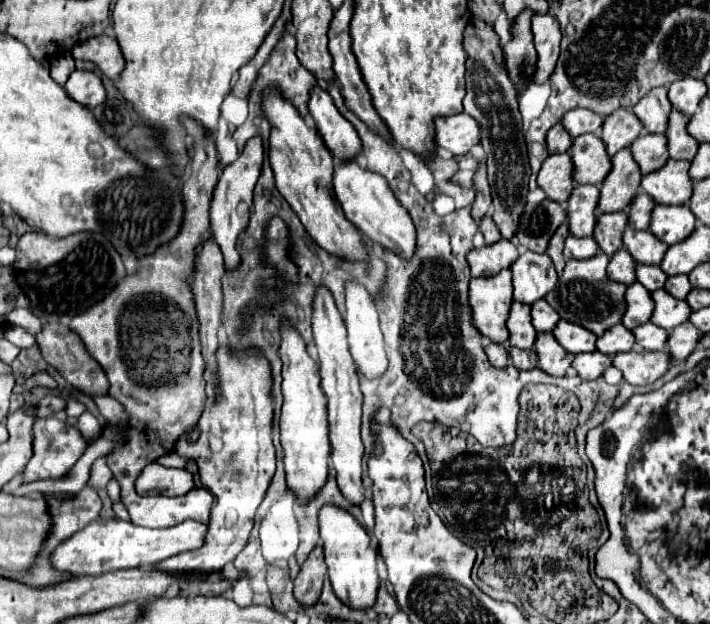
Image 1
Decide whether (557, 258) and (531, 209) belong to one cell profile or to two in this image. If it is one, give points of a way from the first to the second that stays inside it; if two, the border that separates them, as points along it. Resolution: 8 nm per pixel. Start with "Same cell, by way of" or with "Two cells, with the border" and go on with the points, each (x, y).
Two cells, with the border (546, 253), (547, 245), (549, 244), (550, 238), (554, 235), (554, 232), (556, 232), (556, 230), (562, 224), (567, 223)

